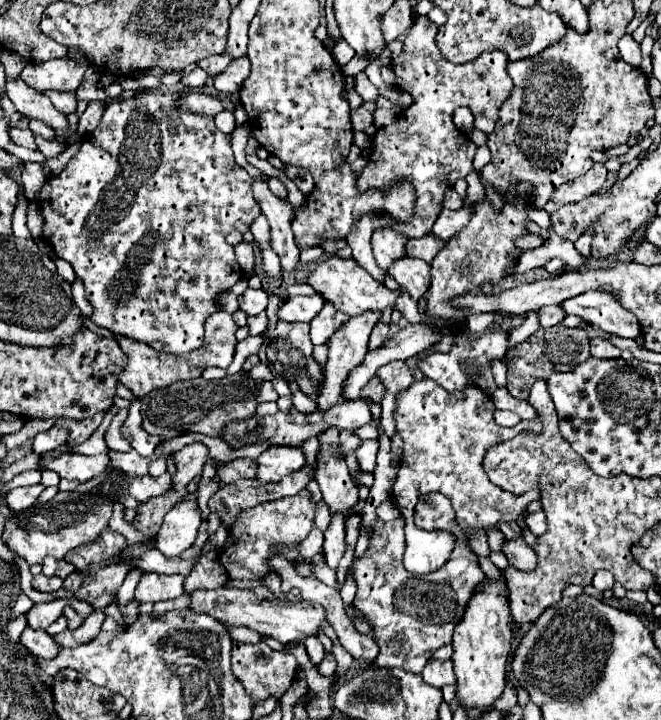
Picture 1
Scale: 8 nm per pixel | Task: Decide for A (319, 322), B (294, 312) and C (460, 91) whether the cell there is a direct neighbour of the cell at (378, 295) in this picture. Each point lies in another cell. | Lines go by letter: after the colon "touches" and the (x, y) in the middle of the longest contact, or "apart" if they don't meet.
A: touches (337, 308)
B: touches (322, 296)
C: touches (366, 271)

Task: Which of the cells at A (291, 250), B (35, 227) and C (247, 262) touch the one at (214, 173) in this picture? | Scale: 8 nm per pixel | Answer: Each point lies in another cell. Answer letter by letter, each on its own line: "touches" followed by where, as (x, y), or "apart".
A: touches (253, 196)
B: touches (42, 217)
C: touches (237, 262)

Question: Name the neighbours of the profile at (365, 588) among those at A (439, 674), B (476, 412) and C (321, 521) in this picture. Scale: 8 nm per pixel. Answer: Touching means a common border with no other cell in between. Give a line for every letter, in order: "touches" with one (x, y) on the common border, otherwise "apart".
A: touches (424, 665)
B: touches (430, 531)
C: apart

